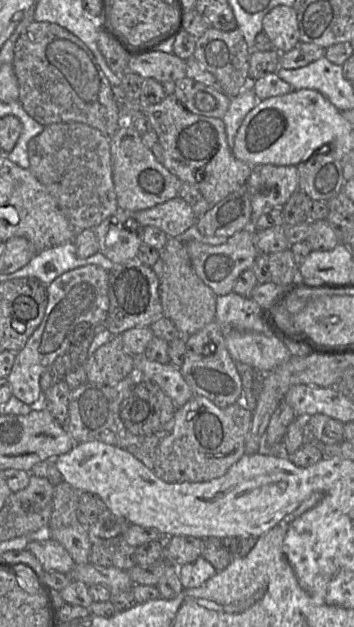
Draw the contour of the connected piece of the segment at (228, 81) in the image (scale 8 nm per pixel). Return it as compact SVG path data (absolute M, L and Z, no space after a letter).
M209 27L202 36L197 38L193 58L215 76L221 92L229 98L234 98L247 86L251 51L238 28L221 31Z

